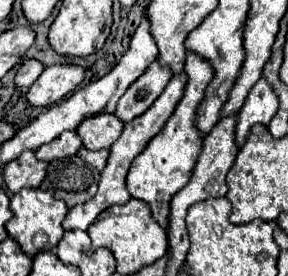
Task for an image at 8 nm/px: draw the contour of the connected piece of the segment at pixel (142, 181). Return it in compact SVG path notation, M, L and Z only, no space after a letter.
M196 54L186 56L184 64L184 74L186 74L186 86L184 86L184 96L178 102L174 114L168 118L164 128L148 142L148 146L136 156L132 162L128 174L126 174L126 190L130 192L132 198L144 200L150 206L150 214L156 218L156 222L162 228L168 228L168 214L170 214L170 200L172 196L186 186L186 180L190 180L190 172L198 160L198 152L202 150L202 136L198 134L194 120L196 120L196 108L204 96L206 86L212 80L212 68L206 64Z

